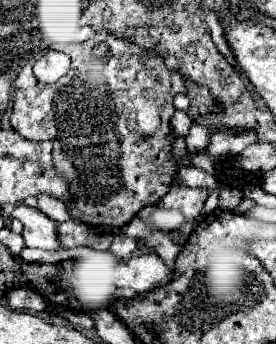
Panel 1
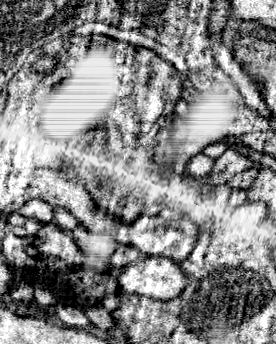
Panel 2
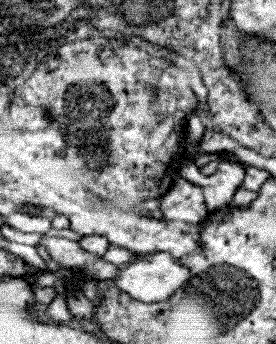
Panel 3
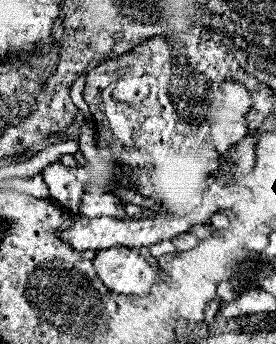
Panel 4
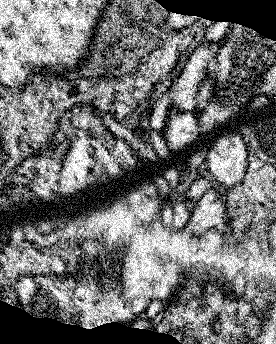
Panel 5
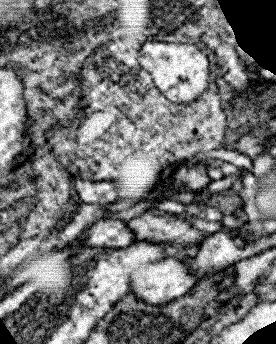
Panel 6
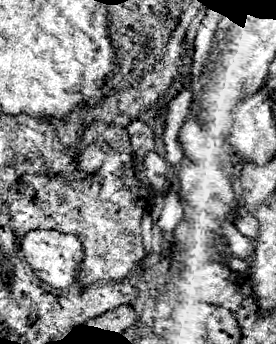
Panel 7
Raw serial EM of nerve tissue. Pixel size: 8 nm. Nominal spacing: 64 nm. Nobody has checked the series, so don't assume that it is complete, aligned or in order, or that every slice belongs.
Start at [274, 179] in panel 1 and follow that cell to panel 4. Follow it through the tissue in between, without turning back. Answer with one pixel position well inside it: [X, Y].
[42, 304]

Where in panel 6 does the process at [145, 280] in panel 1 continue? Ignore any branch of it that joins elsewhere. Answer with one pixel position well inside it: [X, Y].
[163, 281]

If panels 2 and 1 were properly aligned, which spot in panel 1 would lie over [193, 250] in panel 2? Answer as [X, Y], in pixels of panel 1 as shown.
[185, 247]

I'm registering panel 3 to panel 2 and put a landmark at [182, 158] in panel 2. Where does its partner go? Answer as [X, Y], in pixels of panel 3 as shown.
[190, 160]

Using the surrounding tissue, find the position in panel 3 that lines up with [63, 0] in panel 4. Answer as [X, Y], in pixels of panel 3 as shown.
[218, 7]

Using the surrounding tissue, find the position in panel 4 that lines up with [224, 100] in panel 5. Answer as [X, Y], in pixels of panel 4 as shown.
[27, 219]

